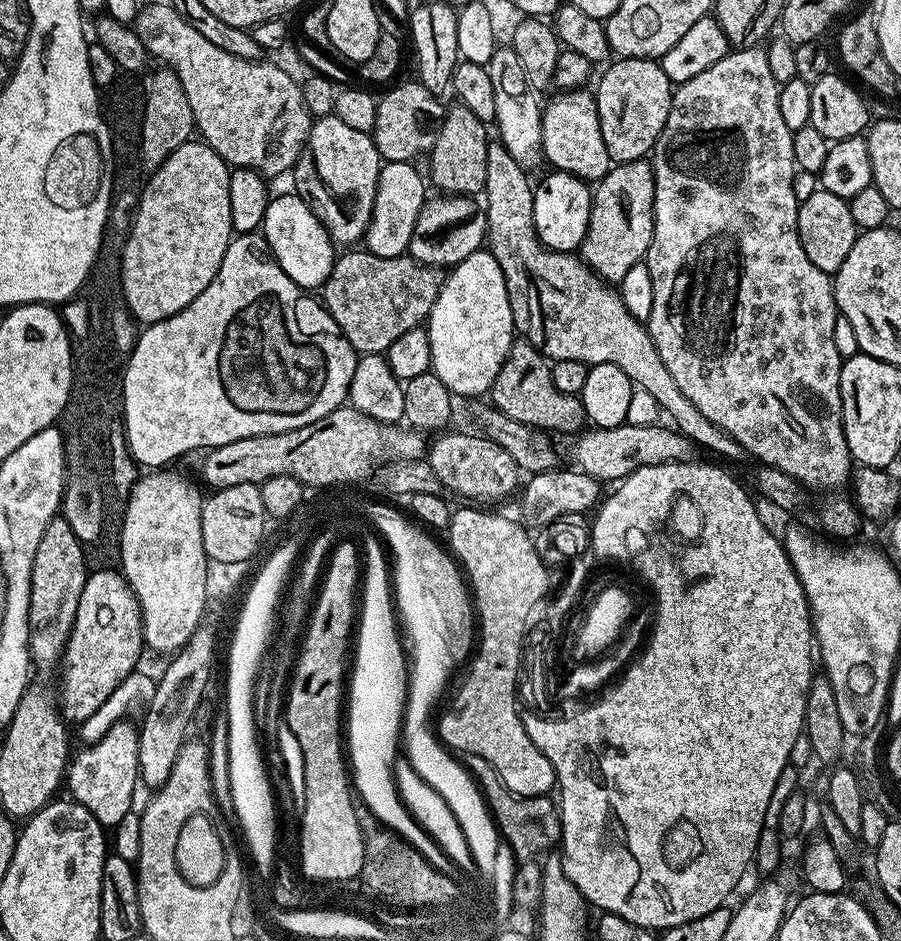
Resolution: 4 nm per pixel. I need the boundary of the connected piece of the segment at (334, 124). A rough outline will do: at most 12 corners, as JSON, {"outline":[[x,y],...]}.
{"outline":[[319,117],[295,191],[333,245],[367,237],[382,157]]}

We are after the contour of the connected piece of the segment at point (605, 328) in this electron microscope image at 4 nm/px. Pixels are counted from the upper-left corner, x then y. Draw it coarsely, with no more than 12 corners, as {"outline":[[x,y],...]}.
{"outline":[[492,142],[486,248],[549,361],[613,364],[697,449],[742,450],[678,390],[647,327],[534,230],[533,181]]}

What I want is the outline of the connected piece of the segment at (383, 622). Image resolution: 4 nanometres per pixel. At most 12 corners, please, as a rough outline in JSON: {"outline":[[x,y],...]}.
{"outline":[[372,560],[346,688],[355,791],[430,866],[455,862],[396,787],[408,699],[388,560]]}

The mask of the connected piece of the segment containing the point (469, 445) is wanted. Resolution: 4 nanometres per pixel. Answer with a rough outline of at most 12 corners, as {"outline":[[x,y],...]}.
{"outline":[[471,430],[426,452],[449,493],[488,506],[517,491],[506,449]]}

